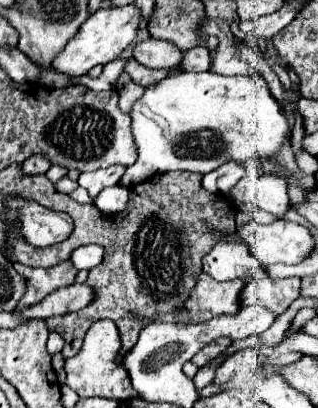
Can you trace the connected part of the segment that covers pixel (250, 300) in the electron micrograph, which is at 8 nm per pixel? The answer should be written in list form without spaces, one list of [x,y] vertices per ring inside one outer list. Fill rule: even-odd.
[[[299,277],[289,279],[255,279],[247,283],[241,293],[241,305],[261,305],[275,315],[285,313],[285,309],[299,297]]]

